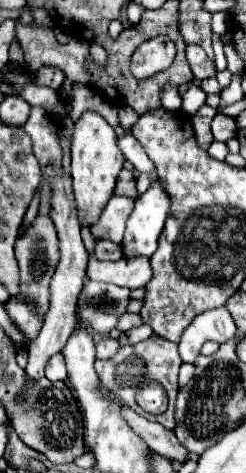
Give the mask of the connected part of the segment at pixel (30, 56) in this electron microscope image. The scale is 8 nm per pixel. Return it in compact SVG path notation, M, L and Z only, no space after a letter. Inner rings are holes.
M17 22L17 40L25 52L25 64L31 72L49 64L49 66L63 70L67 80L71 80L71 84L91 86L91 74L87 74L87 68L85 68L85 62L89 58L89 44L85 40L73 38L69 44L59 44L53 36L53 30L47 30L41 26L23 26L19 22Z

